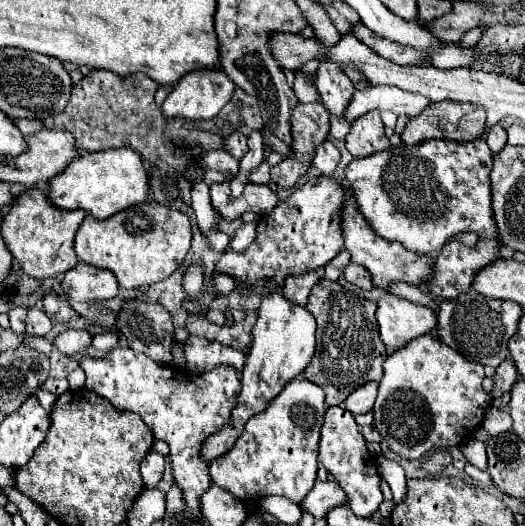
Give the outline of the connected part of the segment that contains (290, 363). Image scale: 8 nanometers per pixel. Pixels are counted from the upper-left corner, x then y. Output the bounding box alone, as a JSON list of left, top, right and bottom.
[202,286,316,460]

